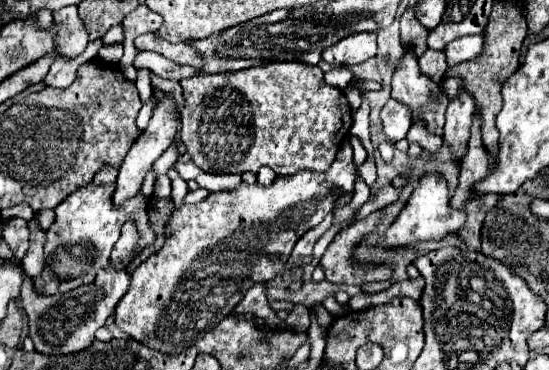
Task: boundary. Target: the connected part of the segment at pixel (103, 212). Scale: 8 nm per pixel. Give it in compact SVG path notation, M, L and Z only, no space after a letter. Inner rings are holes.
M86 184L86 186L78 188L76 192L72 192L62 204L58 204L56 220L48 228L44 274L48 274L50 278L54 278L58 282L60 292L68 292L68 290L74 290L82 284L90 284L90 282L94 282L96 272L100 268L108 268L110 252L120 238L122 224L128 218L136 220L136 226L138 226L138 232L140 232L138 252L154 242L154 232L150 230L144 198L138 194L134 198L126 200L124 204L114 206L112 204L112 190L114 190L114 186ZM64 246L68 248L66 254L62 254Z

